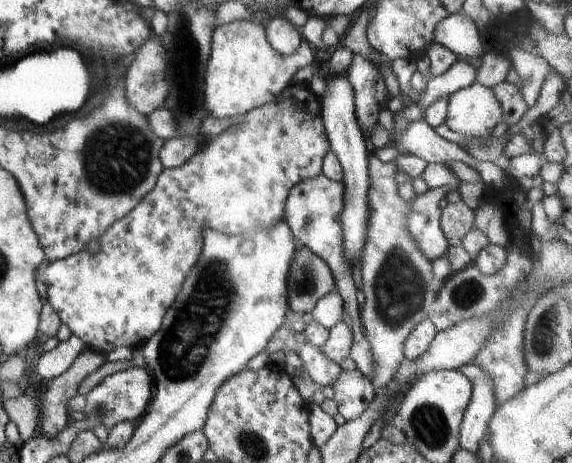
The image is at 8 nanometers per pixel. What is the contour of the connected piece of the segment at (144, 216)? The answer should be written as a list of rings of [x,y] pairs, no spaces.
[[[290,83],[273,101],[261,107],[252,109],[245,115],[245,121],[239,125],[233,125],[220,134],[207,136],[199,151],[189,158],[181,167],[163,168],[157,178],[155,187],[134,207],[125,217],[118,219],[106,232],[99,237],[101,239],[101,251],[91,255],[84,250],[70,255],[64,260],[50,263],[45,269],[45,283],[47,284],[47,303],[55,310],[62,323],[73,333],[76,345],[87,345],[94,350],[109,354],[117,347],[129,347],[132,350],[144,345],[146,341],[157,333],[161,327],[162,319],[169,306],[176,300],[187,272],[194,267],[201,255],[205,232],[215,230],[224,234],[242,234],[257,228],[268,228],[276,224],[277,220],[284,217],[284,207],[290,189],[297,185],[298,181],[312,178],[322,173],[322,161],[326,151],[330,149],[326,129],[322,122],[322,105],[320,99],[312,92],[310,83]]]

